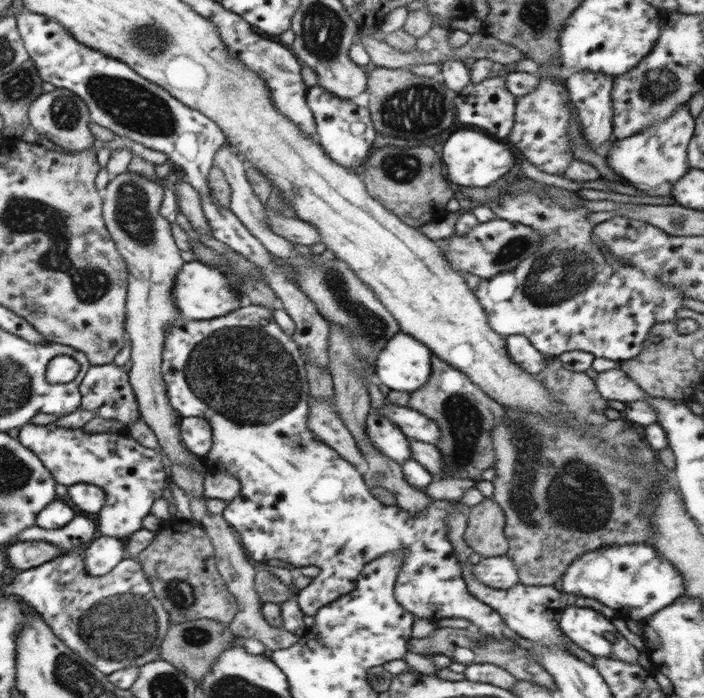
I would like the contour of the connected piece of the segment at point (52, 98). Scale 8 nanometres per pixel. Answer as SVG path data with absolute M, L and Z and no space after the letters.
M54 89L43 92L29 106L29 124L36 132L70 151L82 151L95 145L93 127L89 121L88 105L76 93L66 89Z

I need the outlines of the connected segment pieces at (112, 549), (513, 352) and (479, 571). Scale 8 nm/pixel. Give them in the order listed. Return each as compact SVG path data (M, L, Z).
M97 535L96 539L86 546L86 572L90 576L104 576L124 558L124 545L119 539Z
M512 335L505 339L508 355L512 357L512 361L516 361L516 365L520 365L524 371L533 375L546 370L548 366L546 355L534 348L526 335Z
M507 555L484 557L472 565L472 572L474 578L480 580L480 584L498 590L507 590L520 583L516 564L512 564L512 559Z

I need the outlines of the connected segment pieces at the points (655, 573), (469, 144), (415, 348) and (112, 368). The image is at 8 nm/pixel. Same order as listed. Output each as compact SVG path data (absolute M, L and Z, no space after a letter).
M624 544L608 545L608 547L600 547L600 549L592 549L592 551L582 553L566 567L558 587L561 592L574 594L577 598L590 598L603 603L612 608L620 618L640 622L679 599L686 589L684 583L686 582L682 580L680 572L666 558L662 558L650 544Z
M458 130L452 132L448 139L444 140L444 152L439 152L444 164L444 171L449 182L458 186L482 188L490 186L510 172L516 159L506 144L501 143L496 137L479 130Z
M401 331L378 354L376 374L391 390L411 393L428 382L432 356L420 340Z
M113 362L100 366L91 365L80 383L79 391L81 392L80 408L94 411L96 416L119 420L124 424L124 428L130 426L132 421L141 420L138 402L129 382L129 372L123 371Z

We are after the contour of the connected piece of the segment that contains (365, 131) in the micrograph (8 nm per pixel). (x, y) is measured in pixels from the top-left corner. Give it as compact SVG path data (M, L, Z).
M314 85L307 90L308 107L314 114L318 138L323 150L340 166L361 172L361 167L366 158L370 156L372 142L376 138L371 115L366 107L356 105L352 100L342 100L324 88Z

